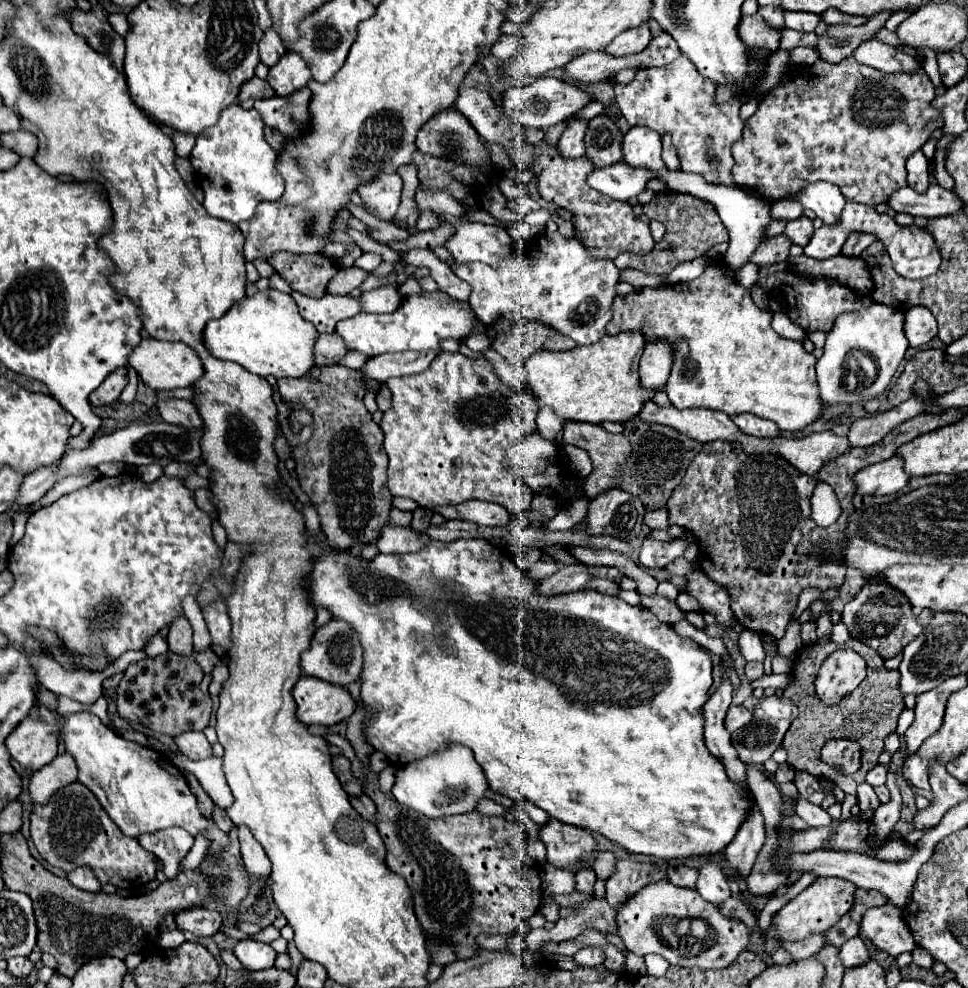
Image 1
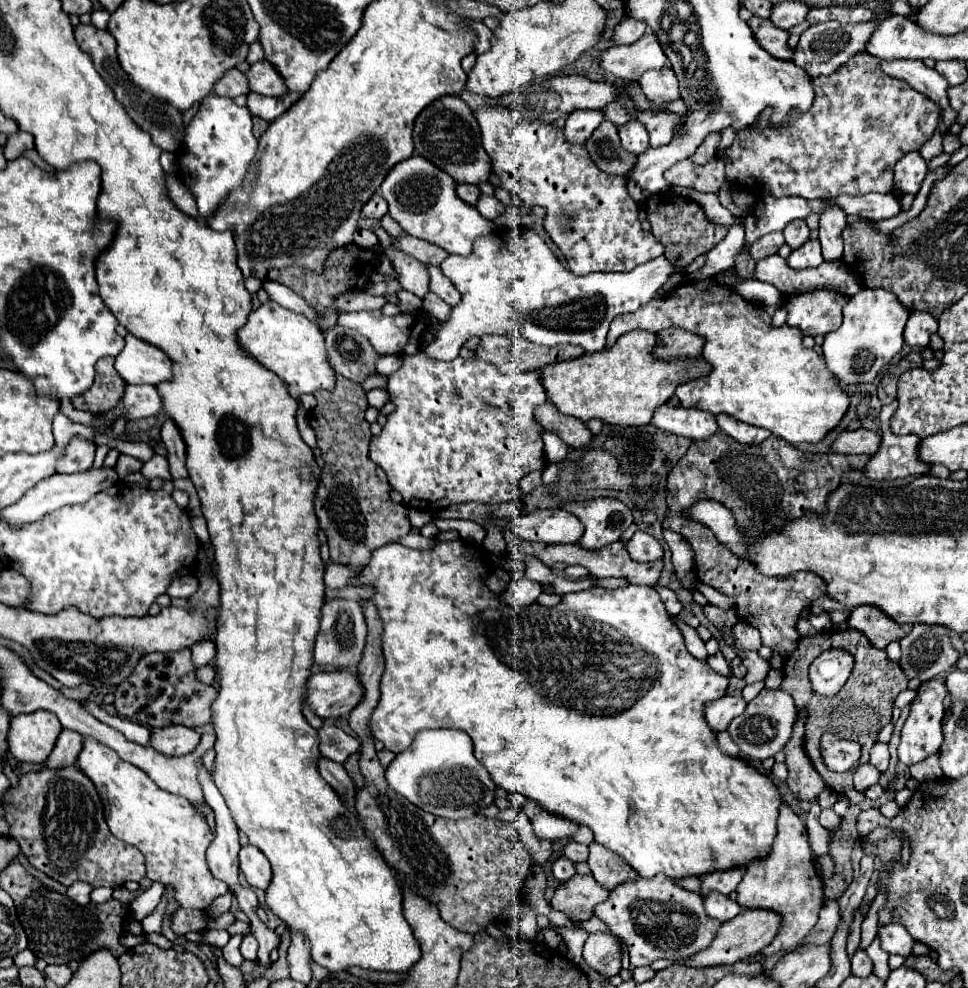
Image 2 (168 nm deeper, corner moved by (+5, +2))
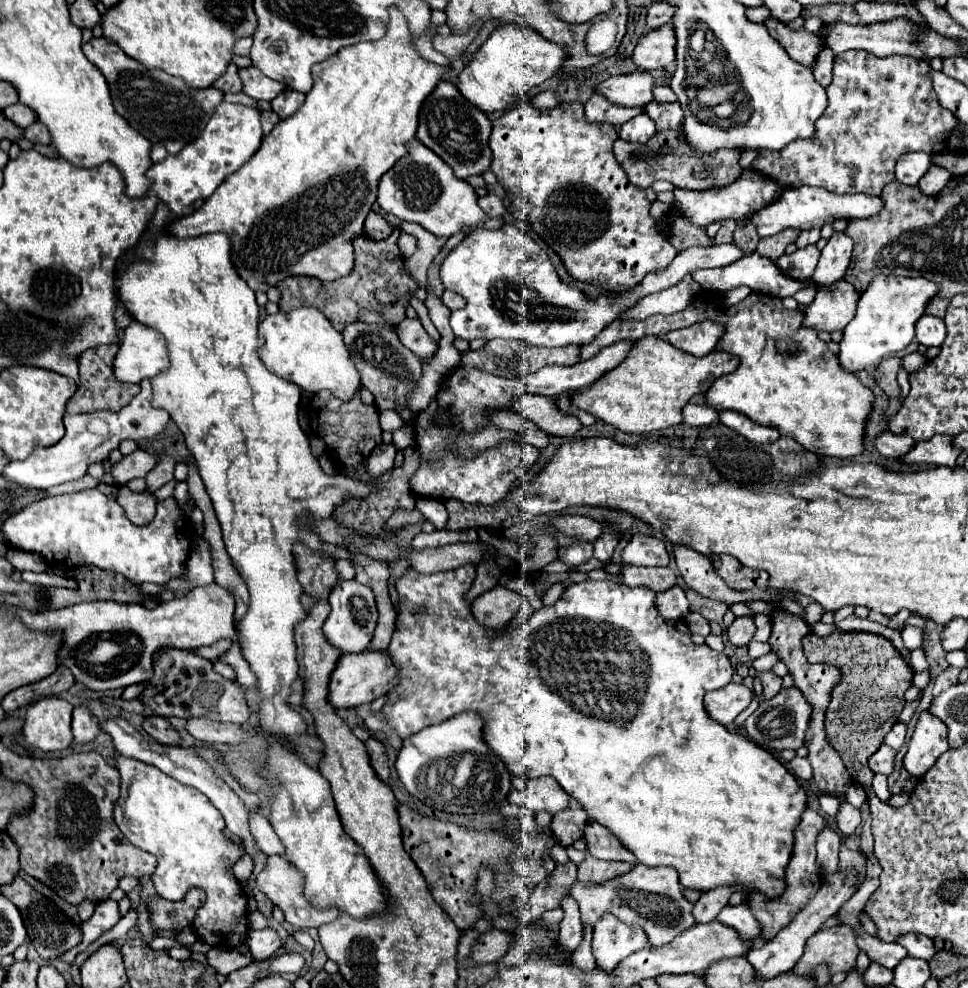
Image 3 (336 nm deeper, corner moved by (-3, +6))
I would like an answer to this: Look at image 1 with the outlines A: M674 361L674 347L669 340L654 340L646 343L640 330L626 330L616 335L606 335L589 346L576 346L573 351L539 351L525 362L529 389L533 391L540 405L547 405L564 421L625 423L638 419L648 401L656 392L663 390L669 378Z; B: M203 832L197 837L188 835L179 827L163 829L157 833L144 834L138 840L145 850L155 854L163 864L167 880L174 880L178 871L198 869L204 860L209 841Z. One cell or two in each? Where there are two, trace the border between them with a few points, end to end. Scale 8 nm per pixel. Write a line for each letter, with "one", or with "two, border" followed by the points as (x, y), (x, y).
A: two, border (646, 343), (638, 363), (639, 383), (644, 387), (658, 389)
B: two, border (194, 837), (191, 847), (179, 862), (179, 869)

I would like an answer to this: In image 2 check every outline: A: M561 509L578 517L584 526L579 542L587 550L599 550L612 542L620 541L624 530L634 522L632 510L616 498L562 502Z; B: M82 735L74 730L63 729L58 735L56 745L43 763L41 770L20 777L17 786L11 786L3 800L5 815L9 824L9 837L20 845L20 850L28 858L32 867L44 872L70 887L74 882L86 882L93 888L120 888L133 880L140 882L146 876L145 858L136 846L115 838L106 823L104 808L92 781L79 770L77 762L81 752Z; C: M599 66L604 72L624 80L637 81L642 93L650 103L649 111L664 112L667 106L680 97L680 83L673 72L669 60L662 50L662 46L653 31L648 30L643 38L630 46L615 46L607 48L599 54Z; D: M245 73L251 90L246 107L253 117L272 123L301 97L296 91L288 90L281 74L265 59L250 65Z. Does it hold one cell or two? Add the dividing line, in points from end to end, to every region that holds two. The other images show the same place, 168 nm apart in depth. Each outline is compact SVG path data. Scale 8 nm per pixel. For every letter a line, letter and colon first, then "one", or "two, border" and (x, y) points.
A: one
B: two, border (74, 765), (57, 769), (43, 767)
C: two, border (668, 65), (665, 64), (659, 68), (648, 69), (636, 80)
D: two, border (250, 91), (273, 96), (282, 95), (288, 91)

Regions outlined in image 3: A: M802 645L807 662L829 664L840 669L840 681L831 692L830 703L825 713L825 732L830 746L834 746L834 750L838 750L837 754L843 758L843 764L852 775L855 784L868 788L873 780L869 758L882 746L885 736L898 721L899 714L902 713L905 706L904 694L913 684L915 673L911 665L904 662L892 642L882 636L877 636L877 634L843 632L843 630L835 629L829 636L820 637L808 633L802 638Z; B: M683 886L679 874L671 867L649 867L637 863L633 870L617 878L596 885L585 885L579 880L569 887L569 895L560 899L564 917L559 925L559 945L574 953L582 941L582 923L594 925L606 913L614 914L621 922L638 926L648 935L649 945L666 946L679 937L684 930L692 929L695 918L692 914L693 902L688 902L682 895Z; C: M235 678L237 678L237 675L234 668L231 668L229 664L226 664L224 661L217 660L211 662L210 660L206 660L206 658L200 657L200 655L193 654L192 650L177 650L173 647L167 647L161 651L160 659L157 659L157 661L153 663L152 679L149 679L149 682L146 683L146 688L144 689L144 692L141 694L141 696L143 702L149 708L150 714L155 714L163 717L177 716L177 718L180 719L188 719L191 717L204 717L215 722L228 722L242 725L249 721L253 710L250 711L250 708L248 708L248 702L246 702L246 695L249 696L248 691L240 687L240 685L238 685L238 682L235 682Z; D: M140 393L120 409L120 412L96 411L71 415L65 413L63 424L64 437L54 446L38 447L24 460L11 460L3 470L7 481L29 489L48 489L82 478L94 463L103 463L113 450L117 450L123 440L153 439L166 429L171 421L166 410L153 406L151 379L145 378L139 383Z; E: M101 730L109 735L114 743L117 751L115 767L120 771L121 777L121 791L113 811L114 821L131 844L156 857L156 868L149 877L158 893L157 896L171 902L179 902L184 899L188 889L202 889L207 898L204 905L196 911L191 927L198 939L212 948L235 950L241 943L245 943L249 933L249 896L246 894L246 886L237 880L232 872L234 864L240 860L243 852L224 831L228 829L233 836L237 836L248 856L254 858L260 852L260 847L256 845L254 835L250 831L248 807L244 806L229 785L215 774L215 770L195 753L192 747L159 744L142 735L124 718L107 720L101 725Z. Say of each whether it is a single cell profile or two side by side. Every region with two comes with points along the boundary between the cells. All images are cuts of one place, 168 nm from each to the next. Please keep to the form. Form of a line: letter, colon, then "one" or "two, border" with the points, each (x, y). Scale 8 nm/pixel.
A: one
B: two, border (568, 896), (576, 902), (582, 922)
C: two, border (213, 662), (212, 667), (216, 671), (234, 681)
D: one
E: two, border (117, 754), (151, 764), (181, 783), (192, 785), (219, 811), (226, 829)

